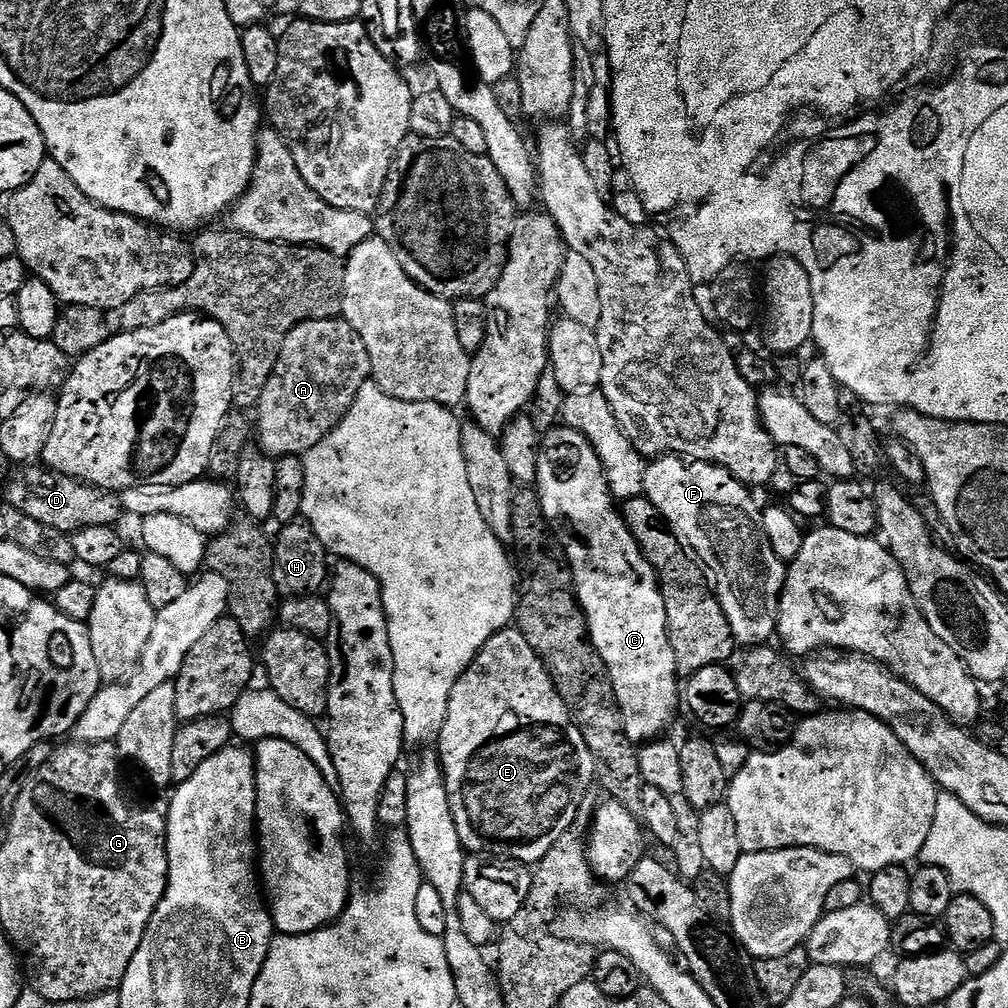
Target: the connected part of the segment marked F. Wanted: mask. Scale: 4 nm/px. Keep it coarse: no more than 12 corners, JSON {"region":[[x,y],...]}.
{"region":[[653,459],[645,498],[706,569],[740,646],[777,635],[786,564],[749,485]]}

